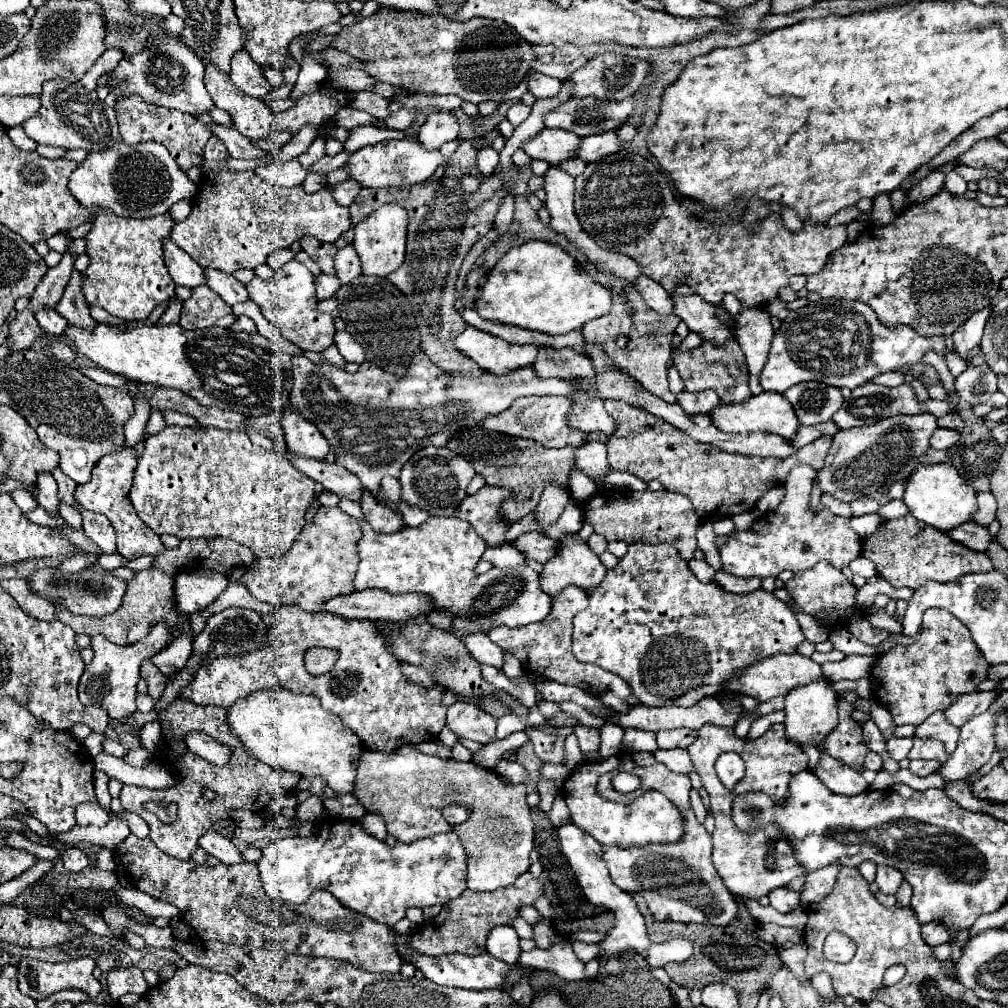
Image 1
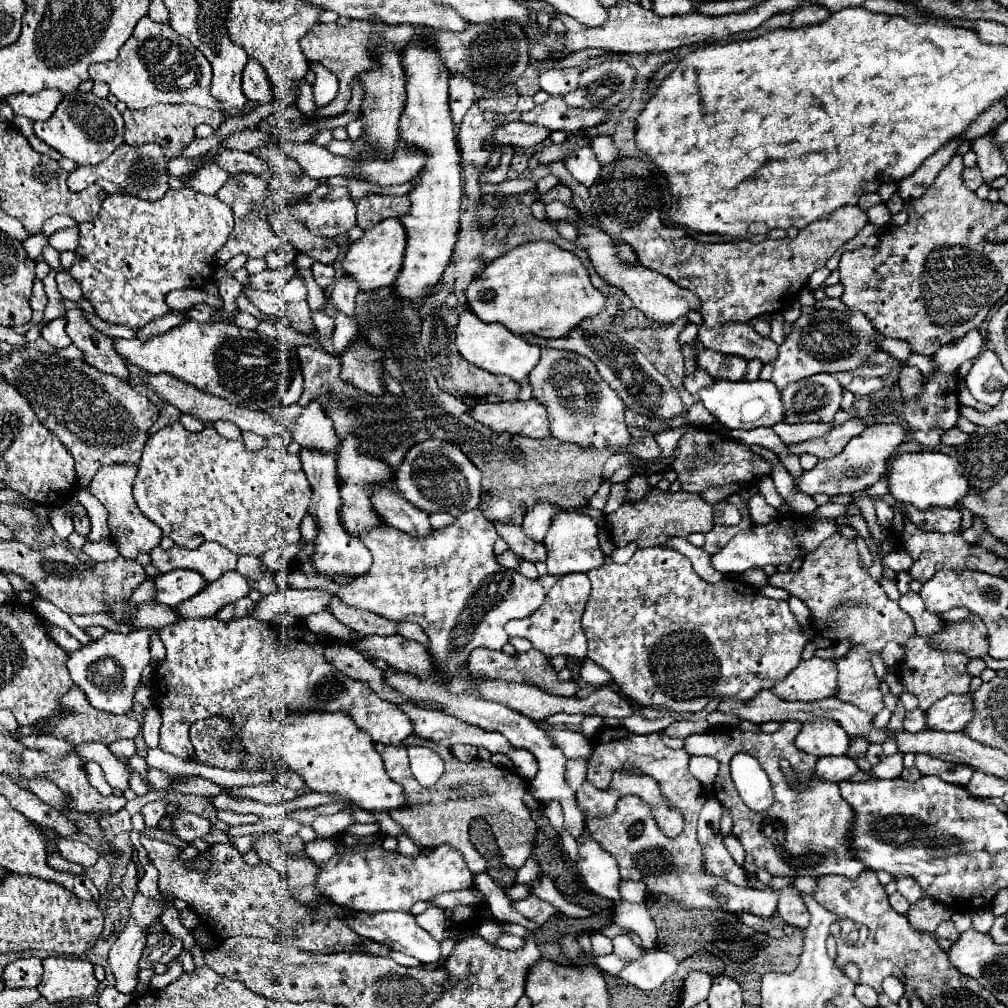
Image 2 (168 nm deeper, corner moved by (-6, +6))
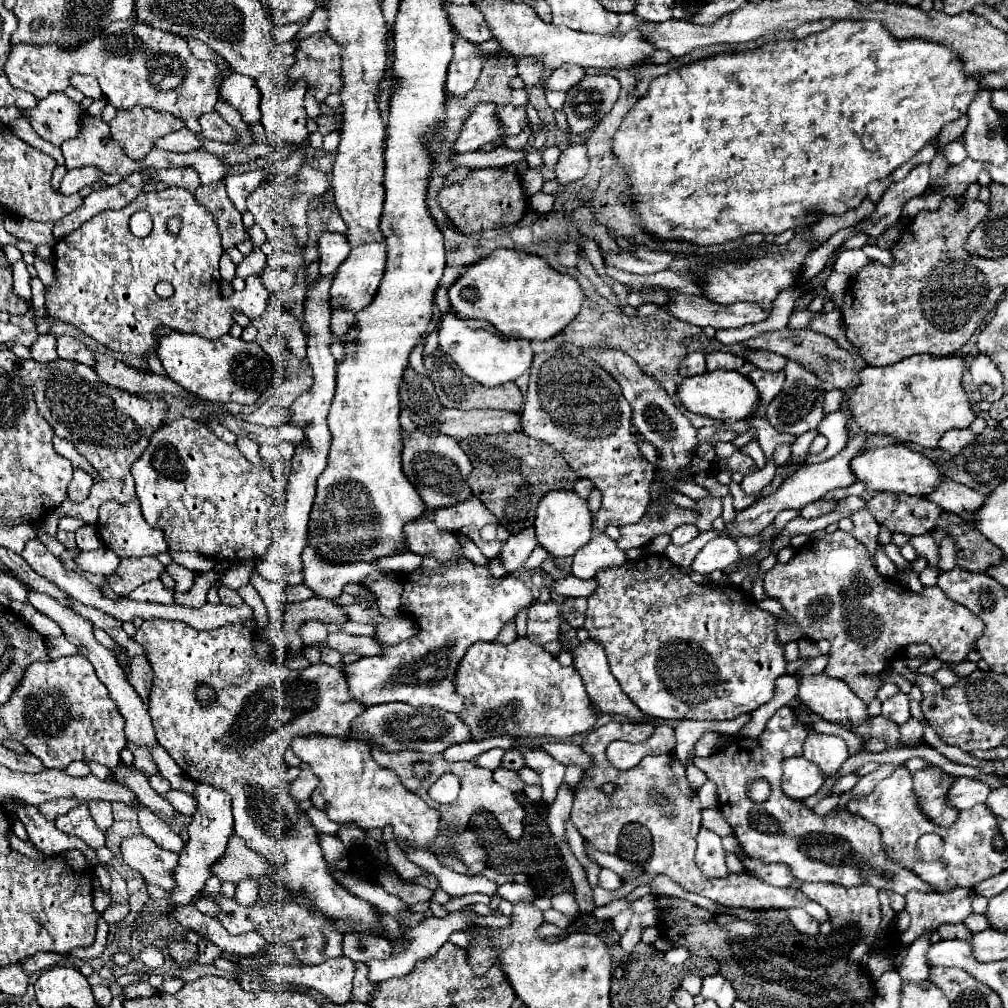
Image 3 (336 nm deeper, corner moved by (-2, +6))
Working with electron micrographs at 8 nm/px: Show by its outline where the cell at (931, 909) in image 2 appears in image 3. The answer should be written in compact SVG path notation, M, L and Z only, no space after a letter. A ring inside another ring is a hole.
M925 931L917 941L913 941L907 947L907 957L903 957L901 965L897 967L899 977L903 983L921 983L927 979L927 951L931 947L929 943L929 931Z

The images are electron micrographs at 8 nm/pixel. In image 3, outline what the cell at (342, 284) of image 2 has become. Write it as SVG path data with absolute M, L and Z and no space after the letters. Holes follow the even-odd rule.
M333 309L331 313L331 331L343 341L343 335L347 333L347 329L353 325L353 311L347 311L347 309Z

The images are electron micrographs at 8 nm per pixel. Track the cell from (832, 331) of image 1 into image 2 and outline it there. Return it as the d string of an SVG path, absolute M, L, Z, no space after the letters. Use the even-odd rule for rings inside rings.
M815 309L811 315L801 315L793 323L793 333L787 335L785 343L779 347L779 357L773 363L767 363L759 379L773 381L779 391L787 387L791 381L805 379L815 373L839 373L839 371L853 371L861 363L867 361L869 353L873 353L877 347L873 343L873 337L879 333L873 329L873 325L867 321L861 313L841 313L841 311L829 311L829 309Z

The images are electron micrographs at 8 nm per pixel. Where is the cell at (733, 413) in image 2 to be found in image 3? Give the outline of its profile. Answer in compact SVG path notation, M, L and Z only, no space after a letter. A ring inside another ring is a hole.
M707 371L703 375L683 379L679 383L679 399L691 413L699 413L699 415L705 415L705 417L711 417L717 421L751 419L761 401L759 391L751 383L751 379L747 379L745 375L741 375L737 371L713 371L713 373Z

